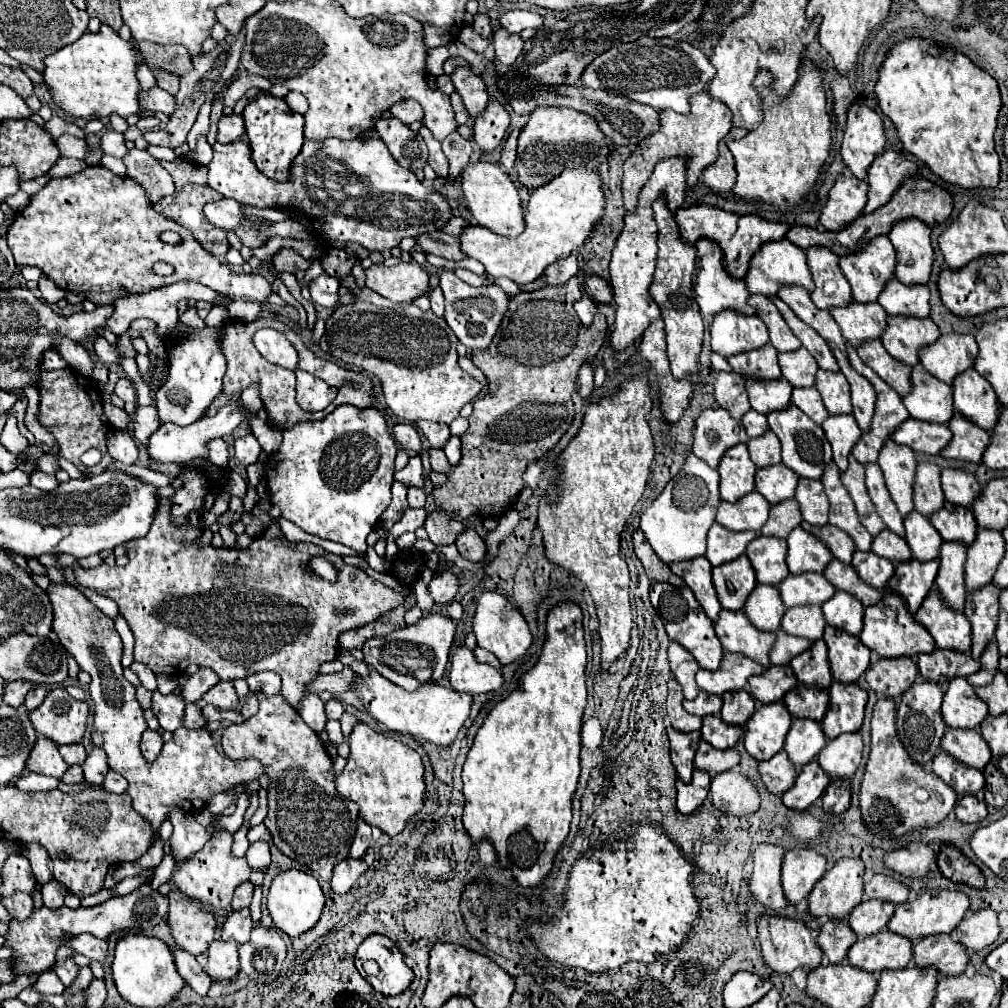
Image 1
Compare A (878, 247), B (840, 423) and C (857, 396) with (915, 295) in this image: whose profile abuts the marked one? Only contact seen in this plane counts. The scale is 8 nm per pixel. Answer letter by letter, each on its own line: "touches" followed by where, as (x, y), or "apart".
A: touches (884, 287)
B: apart
C: apart

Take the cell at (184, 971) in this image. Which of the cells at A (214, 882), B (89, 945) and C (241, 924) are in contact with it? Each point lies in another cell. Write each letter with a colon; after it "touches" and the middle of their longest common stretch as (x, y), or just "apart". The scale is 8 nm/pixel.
A: apart
B: apart
C: apart

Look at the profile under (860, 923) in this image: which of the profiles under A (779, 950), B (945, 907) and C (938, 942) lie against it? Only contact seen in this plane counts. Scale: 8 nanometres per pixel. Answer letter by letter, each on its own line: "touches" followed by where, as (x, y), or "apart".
A: apart
B: touches (891, 917)
C: apart

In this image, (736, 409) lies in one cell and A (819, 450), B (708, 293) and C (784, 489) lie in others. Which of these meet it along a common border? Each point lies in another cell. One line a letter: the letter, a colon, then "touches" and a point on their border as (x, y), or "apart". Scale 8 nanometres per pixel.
A: apart
B: apart
C: apart

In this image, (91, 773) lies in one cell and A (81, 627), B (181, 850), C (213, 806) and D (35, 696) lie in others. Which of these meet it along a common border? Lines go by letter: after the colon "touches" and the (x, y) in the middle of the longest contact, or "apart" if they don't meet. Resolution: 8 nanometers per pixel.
A: touches (105, 752)
B: apart
C: apart
D: apart

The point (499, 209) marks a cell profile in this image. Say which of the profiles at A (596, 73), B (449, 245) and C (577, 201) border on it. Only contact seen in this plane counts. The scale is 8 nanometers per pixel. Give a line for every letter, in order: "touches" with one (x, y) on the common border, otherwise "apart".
A: apart
B: apart
C: touches (503, 235)

